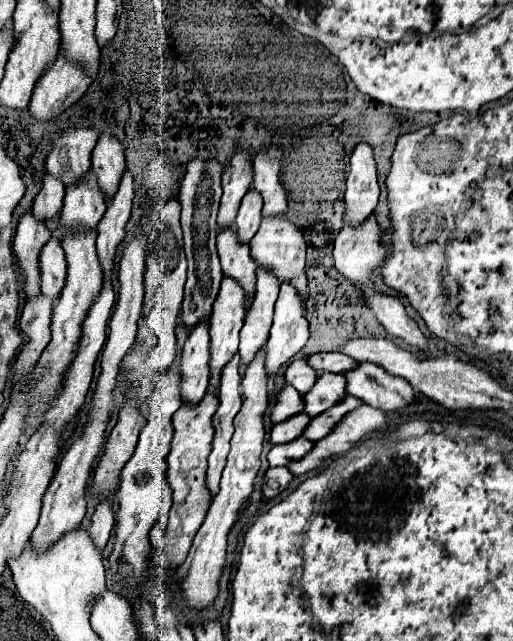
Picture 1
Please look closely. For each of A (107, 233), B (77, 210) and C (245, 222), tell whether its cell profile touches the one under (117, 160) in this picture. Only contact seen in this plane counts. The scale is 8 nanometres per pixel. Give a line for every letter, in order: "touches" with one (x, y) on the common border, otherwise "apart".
A: touches (118, 184)
B: touches (98, 185)
C: apart

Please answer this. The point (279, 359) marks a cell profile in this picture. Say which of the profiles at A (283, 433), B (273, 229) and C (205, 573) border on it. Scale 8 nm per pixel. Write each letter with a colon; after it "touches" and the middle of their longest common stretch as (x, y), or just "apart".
A: apart
B: touches (294, 287)
C: touches (265, 363)

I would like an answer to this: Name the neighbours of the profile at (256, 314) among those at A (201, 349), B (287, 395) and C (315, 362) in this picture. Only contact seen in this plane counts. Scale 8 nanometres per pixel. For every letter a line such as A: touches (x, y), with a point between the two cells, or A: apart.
A: apart
B: apart
C: apart

